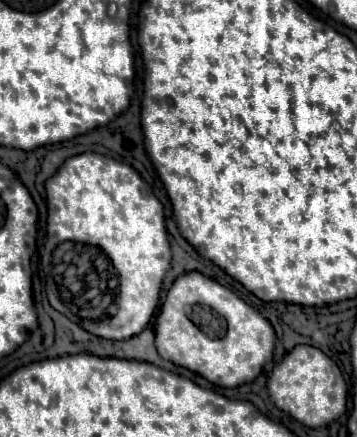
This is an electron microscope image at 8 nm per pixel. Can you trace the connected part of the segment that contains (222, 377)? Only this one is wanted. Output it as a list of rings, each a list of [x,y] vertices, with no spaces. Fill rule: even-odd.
[[[186,272],[174,280],[162,304],[162,312],[156,318],[154,342],[158,354],[222,388],[236,388],[252,382],[272,358],[274,340],[274,328],[258,310],[200,272]]]

